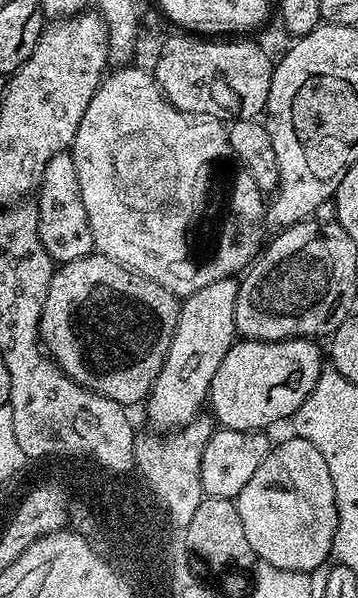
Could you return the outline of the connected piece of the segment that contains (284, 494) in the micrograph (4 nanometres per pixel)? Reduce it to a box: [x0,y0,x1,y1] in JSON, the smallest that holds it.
[234,436,336,574]

